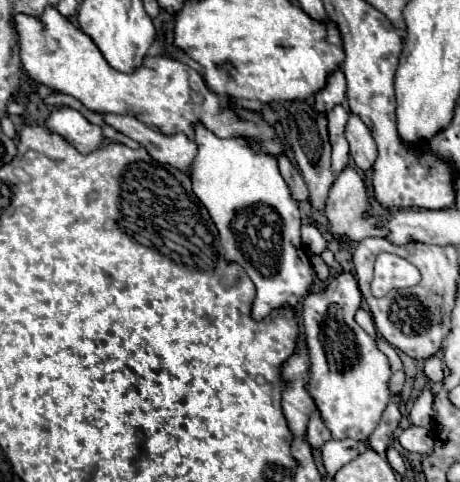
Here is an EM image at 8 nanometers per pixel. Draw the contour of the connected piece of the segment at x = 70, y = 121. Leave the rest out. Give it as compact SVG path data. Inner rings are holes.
M67 106L51 112L49 118L45 120L45 128L49 132L63 136L81 154L89 154L89 152L97 150L103 142L101 128L95 124L89 124L77 110L67 108Z

